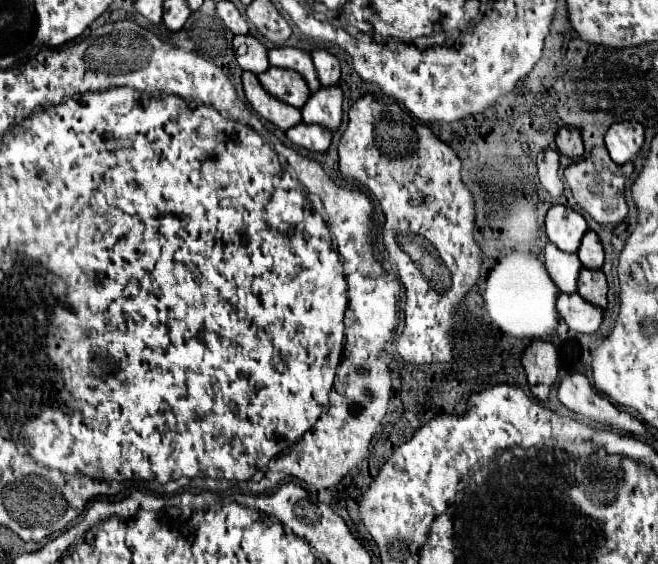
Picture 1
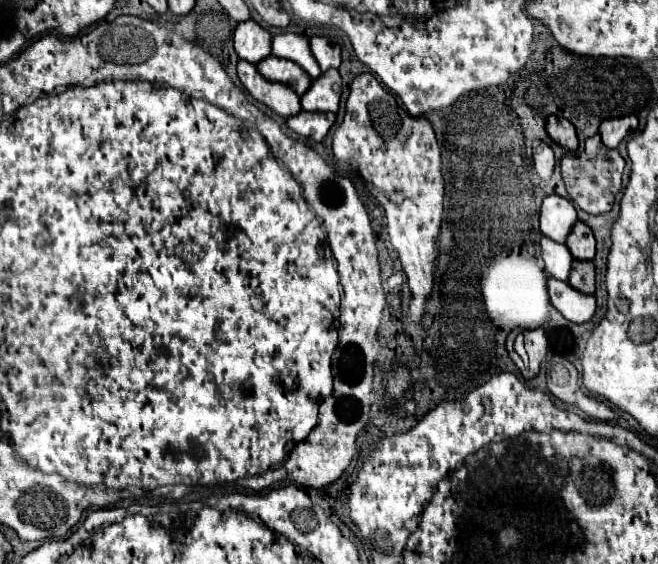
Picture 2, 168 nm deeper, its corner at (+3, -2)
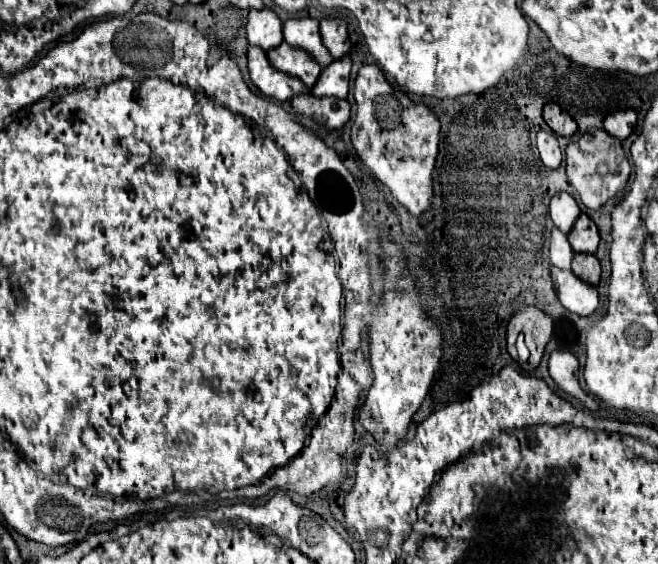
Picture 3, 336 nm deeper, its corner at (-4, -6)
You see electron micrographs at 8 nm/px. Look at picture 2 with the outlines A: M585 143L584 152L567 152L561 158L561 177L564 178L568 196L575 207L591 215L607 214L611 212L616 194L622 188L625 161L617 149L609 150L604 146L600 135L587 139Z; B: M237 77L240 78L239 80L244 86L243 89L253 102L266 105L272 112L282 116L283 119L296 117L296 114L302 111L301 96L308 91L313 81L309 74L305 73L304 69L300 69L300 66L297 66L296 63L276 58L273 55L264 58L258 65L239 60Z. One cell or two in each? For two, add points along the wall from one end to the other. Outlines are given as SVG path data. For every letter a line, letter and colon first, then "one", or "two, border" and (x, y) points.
A: one
B: two, border (256, 65), (257, 71), (265, 79), (283, 83), (300, 97)

